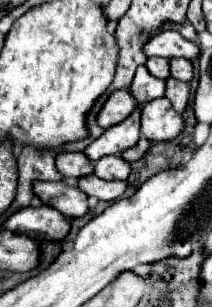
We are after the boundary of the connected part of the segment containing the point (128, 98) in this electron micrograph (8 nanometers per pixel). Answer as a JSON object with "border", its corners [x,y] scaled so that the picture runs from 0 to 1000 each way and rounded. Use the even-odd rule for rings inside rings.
{"border":[[[561,290],[561,296],[533,296],[514,309],[514,322],[495,329],[458,394],[476,414],[505,420],[505,414],[533,414],[533,407],[571,401],[580,388],[599,388],[599,375],[618,375],[637,355],[646,355],[646,329],[618,309],[618,296]]]}

